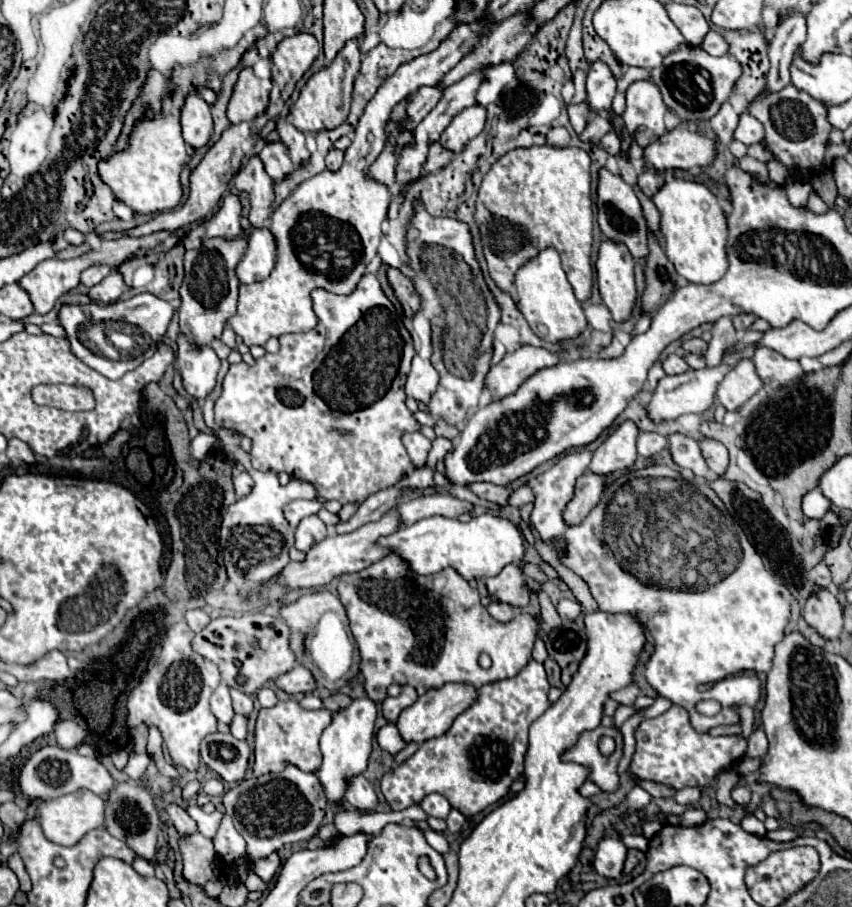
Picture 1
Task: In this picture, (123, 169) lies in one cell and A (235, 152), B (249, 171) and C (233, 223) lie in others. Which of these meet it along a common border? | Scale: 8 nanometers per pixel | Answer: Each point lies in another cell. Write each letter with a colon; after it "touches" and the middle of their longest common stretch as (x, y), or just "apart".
A: touches (165, 212)
B: apart
C: apart

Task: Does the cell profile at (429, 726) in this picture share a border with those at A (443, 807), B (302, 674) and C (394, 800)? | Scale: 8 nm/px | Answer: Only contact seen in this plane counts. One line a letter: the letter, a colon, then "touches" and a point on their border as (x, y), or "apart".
A: apart
B: apart
C: touches (453, 720)

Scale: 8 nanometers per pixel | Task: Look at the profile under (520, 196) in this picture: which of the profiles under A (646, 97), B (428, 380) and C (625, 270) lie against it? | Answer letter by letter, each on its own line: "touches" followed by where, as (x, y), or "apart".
A: apart
B: apart
C: touches (595, 276)

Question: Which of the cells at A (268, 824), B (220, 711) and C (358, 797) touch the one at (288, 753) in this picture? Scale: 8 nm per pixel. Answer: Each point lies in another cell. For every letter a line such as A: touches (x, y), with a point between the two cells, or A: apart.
A: touches (283, 769)
B: apart
C: apart

